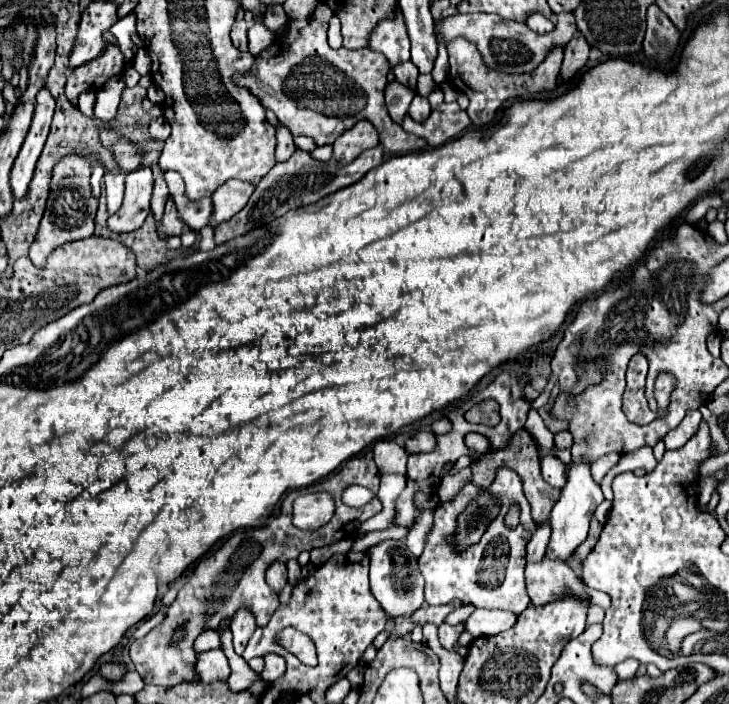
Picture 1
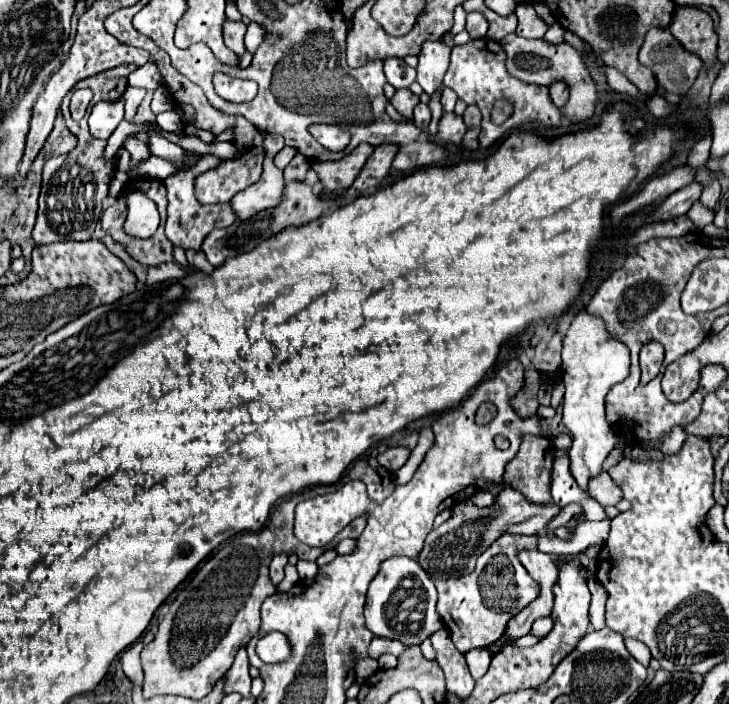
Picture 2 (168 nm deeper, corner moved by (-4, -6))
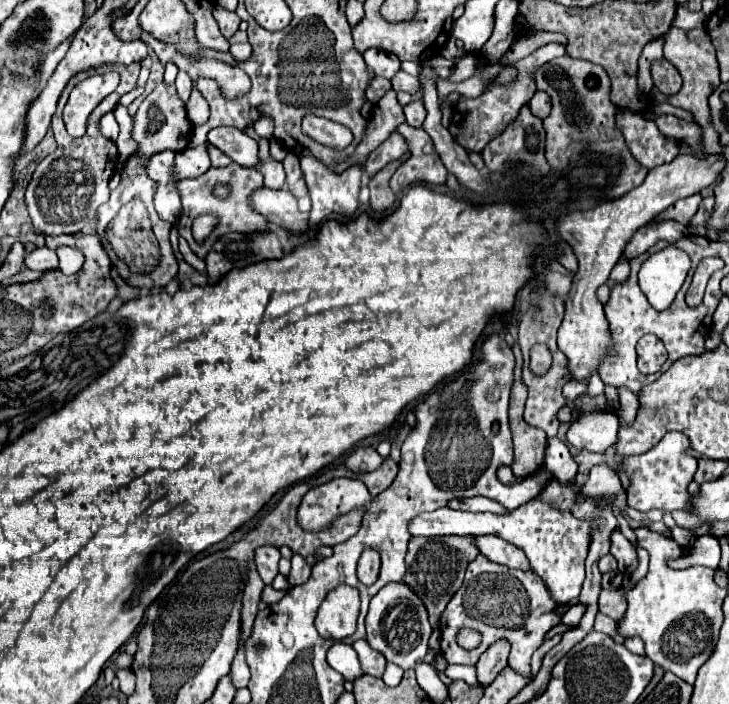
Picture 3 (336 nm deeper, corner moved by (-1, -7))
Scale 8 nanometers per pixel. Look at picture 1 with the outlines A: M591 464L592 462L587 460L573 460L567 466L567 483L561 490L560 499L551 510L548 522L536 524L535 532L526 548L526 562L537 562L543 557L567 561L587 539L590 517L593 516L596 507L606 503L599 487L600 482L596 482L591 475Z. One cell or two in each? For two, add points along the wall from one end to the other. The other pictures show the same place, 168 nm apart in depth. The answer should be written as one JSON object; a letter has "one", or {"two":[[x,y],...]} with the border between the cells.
{"A":{"two":[[548,521],[551,531],[545,550],[546,556]]}}

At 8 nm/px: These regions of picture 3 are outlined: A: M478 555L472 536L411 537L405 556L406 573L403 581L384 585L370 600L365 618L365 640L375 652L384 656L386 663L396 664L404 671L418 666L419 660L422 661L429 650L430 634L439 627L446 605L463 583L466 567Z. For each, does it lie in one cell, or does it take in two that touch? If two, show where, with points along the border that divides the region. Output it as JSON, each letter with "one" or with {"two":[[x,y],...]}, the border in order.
{"A":{"two":[[402,582],[422,601],[429,624],[433,628]]}}

